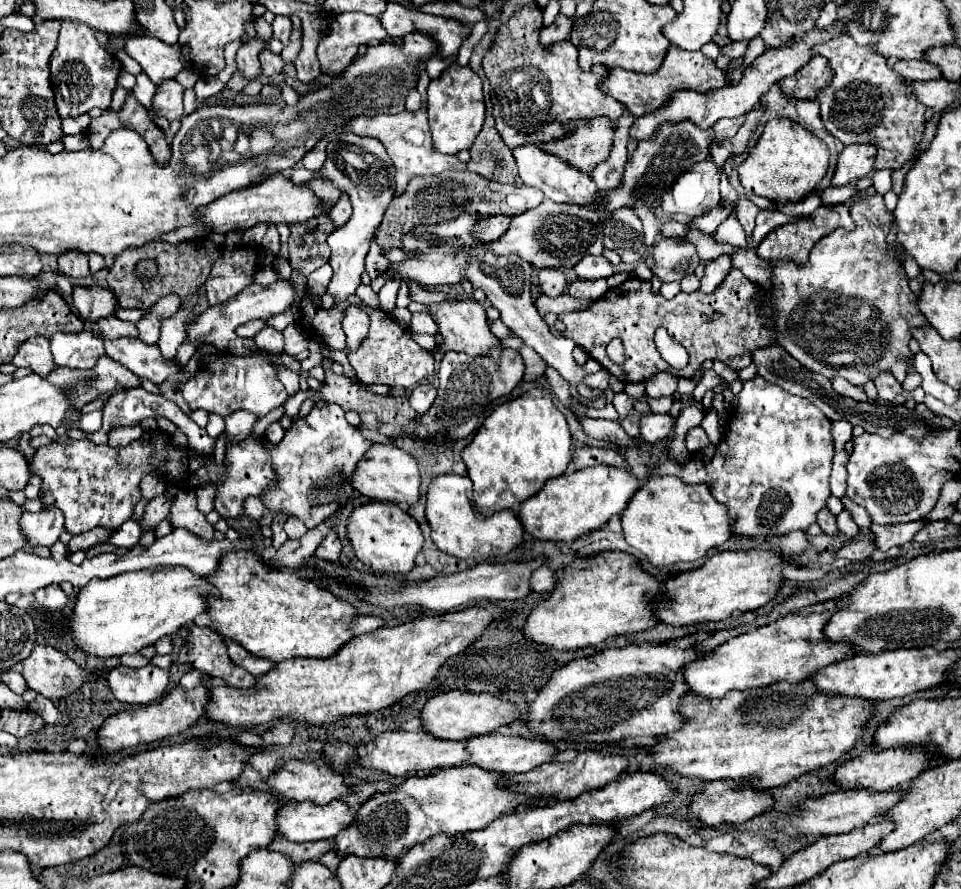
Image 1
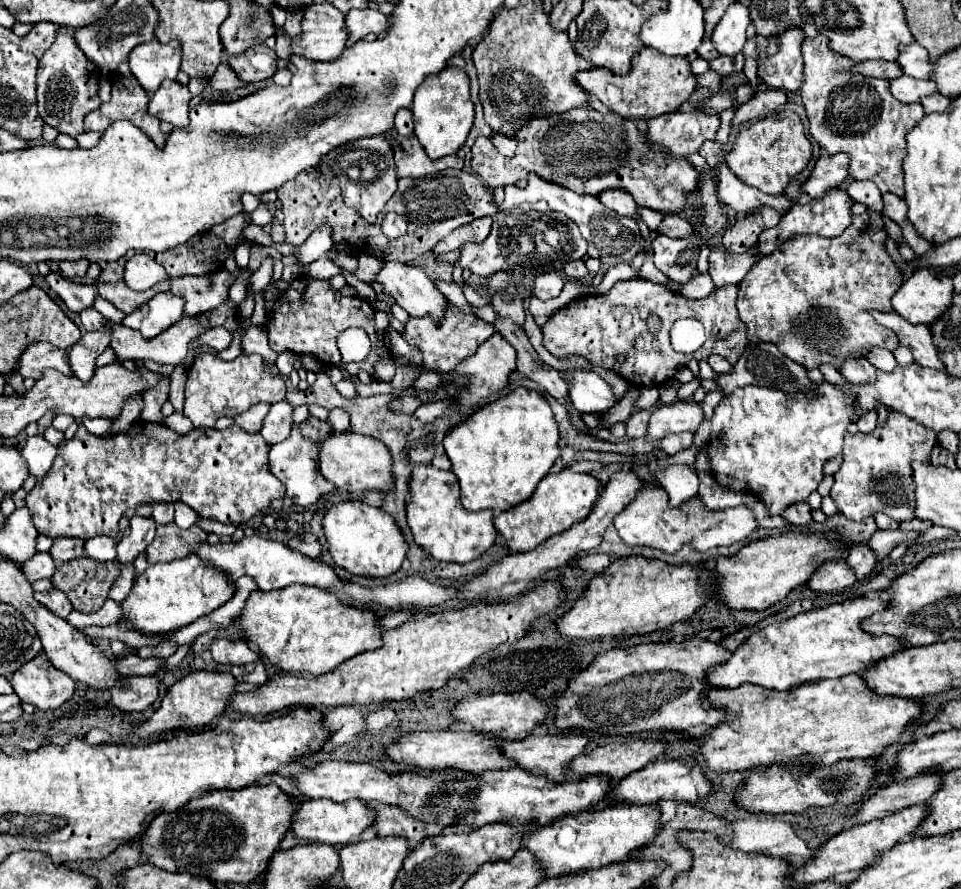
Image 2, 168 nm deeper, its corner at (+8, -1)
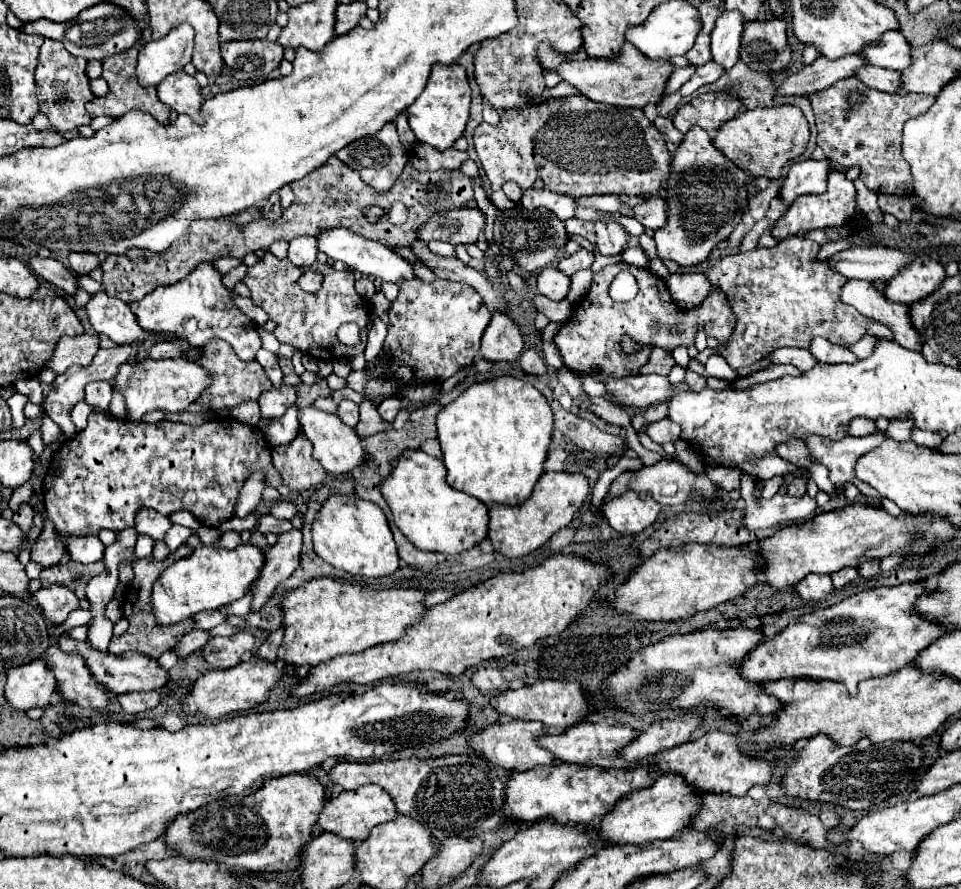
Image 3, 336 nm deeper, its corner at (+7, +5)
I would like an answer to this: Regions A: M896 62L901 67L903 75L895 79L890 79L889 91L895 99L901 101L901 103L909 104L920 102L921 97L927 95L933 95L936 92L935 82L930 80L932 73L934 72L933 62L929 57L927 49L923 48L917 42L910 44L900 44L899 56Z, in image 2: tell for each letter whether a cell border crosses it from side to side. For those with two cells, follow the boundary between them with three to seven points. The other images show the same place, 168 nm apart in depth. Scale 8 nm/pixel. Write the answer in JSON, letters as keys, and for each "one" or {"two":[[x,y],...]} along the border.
{"A":{"two":[[903,74],[916,78],[929,80]]}}

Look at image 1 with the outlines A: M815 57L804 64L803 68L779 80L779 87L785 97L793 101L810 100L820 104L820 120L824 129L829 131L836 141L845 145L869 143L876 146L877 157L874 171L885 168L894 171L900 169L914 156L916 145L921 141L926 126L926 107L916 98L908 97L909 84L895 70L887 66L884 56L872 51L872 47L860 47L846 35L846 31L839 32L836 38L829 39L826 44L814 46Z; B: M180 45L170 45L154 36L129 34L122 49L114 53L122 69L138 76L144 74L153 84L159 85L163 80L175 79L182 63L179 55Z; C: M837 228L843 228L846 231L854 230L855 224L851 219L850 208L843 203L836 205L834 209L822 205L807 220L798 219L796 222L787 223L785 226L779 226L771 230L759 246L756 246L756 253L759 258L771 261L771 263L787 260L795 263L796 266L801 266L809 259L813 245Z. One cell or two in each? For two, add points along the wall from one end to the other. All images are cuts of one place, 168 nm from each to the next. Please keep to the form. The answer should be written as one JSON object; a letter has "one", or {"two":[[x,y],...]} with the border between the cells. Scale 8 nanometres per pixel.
{"A":{"two":[[815,55],[820,54],[827,61],[832,73],[831,80],[819,91],[816,100]]},"B":{"two":[[122,48],[136,62],[143,73]]},"C":"one"}

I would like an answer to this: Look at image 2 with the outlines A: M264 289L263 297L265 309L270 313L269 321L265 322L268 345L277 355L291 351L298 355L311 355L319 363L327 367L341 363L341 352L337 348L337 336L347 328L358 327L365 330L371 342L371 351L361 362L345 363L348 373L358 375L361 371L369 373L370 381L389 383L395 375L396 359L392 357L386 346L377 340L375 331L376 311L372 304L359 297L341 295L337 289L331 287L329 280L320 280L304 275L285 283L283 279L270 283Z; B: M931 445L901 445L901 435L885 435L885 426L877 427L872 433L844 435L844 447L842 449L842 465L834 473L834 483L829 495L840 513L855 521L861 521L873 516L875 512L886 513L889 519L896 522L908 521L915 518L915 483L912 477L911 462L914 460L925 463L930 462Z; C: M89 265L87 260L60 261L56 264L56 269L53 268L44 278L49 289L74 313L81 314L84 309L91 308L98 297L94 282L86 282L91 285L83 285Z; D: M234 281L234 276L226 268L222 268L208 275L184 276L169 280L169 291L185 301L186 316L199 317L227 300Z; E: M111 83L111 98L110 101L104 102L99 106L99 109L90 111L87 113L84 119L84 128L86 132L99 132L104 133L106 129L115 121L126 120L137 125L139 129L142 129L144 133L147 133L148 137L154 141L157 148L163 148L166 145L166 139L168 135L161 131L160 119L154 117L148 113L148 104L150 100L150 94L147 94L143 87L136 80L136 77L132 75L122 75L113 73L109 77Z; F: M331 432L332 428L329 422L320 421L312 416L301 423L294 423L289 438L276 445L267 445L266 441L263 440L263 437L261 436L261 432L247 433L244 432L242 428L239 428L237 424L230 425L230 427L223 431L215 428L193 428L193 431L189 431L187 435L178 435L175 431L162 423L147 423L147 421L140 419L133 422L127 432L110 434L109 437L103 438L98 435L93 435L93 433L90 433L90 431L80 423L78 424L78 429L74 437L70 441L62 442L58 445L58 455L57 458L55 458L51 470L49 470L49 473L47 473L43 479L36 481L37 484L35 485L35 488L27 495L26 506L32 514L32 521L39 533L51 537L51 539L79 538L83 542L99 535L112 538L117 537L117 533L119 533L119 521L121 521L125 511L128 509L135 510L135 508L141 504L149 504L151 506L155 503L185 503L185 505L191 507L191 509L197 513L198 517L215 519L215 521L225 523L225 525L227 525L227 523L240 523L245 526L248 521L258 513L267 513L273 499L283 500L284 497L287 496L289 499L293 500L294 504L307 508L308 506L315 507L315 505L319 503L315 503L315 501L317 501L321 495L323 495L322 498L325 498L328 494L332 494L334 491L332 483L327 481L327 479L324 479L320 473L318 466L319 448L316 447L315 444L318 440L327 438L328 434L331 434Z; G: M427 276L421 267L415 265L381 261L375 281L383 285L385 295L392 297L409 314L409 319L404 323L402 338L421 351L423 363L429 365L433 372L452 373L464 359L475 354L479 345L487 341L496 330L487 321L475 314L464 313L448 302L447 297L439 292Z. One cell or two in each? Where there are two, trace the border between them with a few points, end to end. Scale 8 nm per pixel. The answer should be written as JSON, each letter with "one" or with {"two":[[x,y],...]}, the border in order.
{"A":{"two":[[390,354],[382,357],[374,365],[373,373],[369,375]]},"B":"one","C":{"two":[[56,268],[62,276],[82,281]]},"D":"one","E":"one","F":{"two":[[270,445],[267,454],[269,470],[282,484],[286,495]]},"G":{"two":[[451,303],[440,319],[436,319],[429,314],[409,316]]}}

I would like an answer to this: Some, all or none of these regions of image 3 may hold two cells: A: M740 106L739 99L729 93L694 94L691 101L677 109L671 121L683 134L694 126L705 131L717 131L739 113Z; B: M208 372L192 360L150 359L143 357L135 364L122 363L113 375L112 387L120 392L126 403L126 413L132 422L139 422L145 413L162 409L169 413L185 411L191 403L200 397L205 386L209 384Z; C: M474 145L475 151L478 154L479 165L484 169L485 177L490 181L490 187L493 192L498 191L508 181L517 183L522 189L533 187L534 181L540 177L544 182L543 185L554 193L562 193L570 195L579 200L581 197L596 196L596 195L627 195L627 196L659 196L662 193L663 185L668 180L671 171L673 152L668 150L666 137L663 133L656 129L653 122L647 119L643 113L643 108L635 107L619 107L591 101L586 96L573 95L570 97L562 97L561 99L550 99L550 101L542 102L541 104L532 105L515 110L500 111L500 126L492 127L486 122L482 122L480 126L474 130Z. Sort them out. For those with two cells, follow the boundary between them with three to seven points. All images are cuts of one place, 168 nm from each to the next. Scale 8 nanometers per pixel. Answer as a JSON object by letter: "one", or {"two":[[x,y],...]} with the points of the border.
{"A":"one","B":"one","C":"one"}

